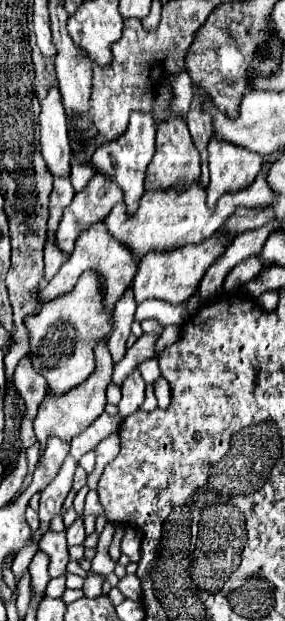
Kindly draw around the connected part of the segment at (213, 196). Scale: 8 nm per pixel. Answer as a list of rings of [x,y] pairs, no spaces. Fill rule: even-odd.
[[[221,140],[209,142],[209,172],[207,206],[213,208],[223,194],[233,194],[253,184],[263,164],[263,156],[233,148],[233,144],[221,144]]]

